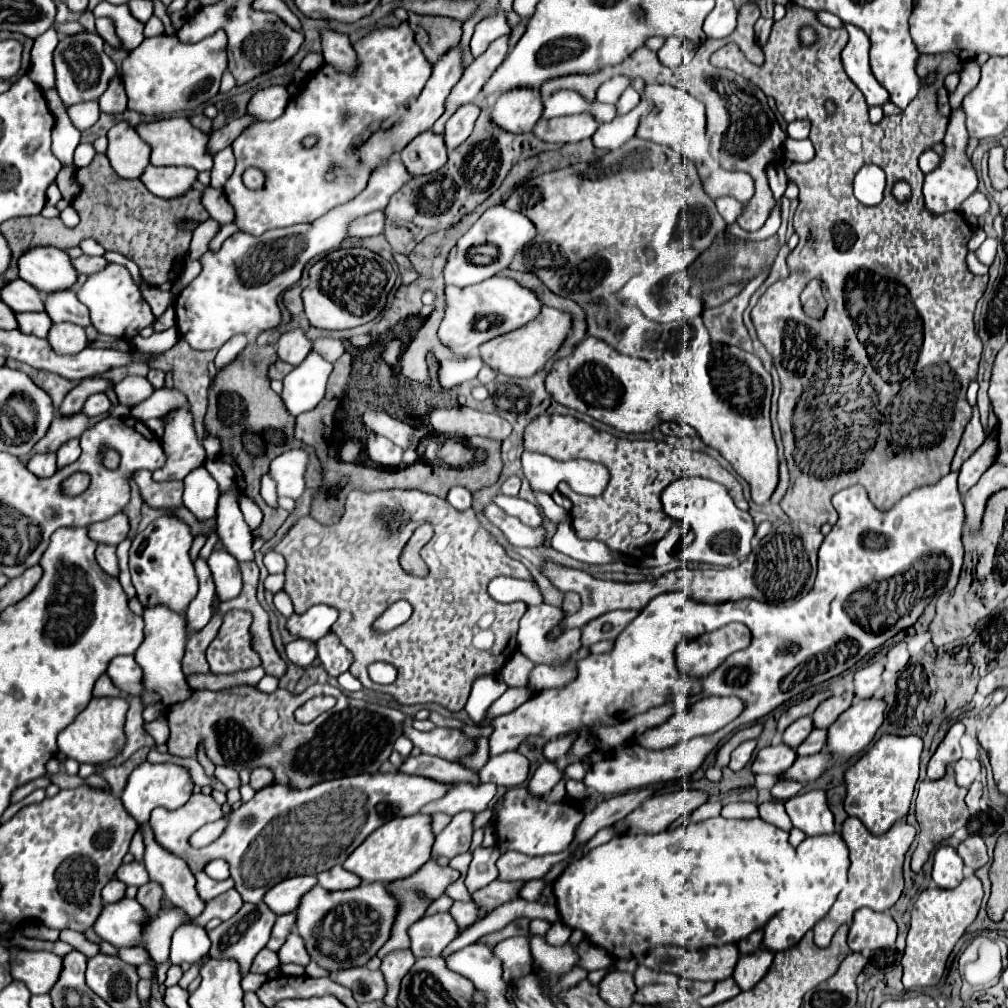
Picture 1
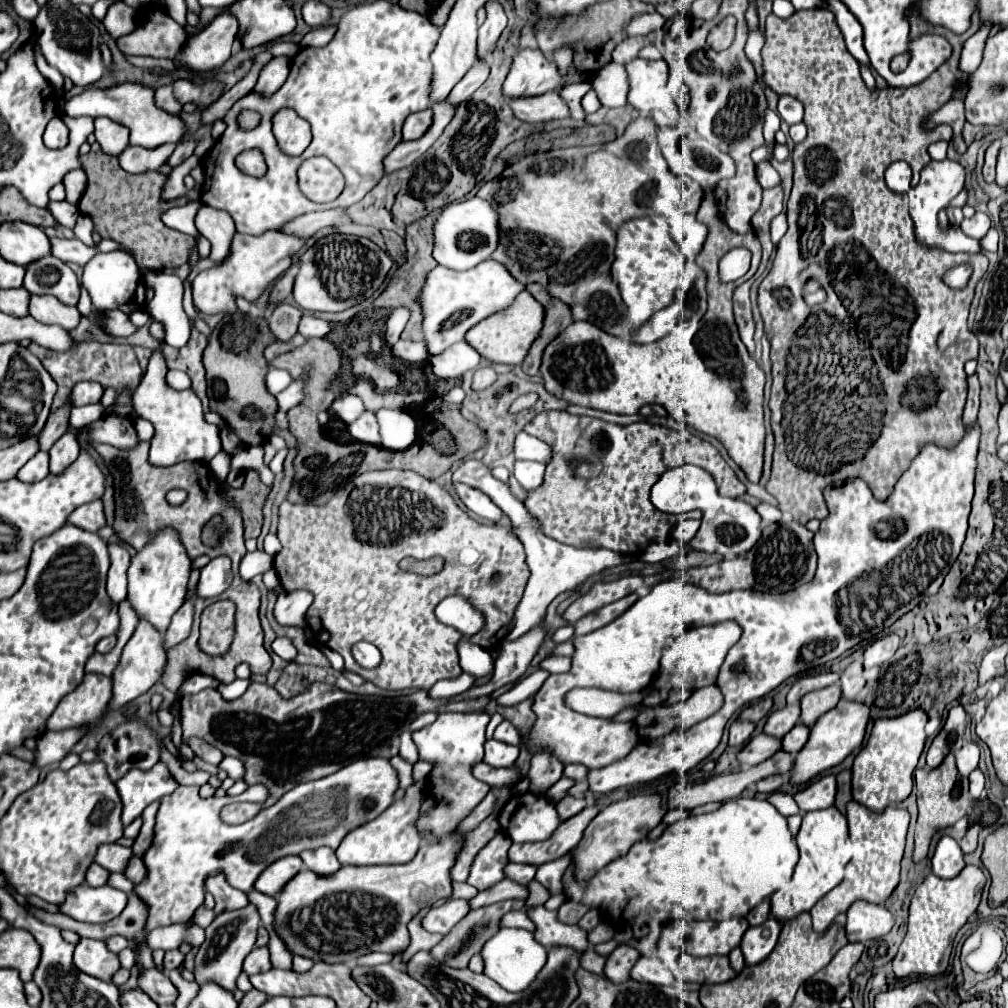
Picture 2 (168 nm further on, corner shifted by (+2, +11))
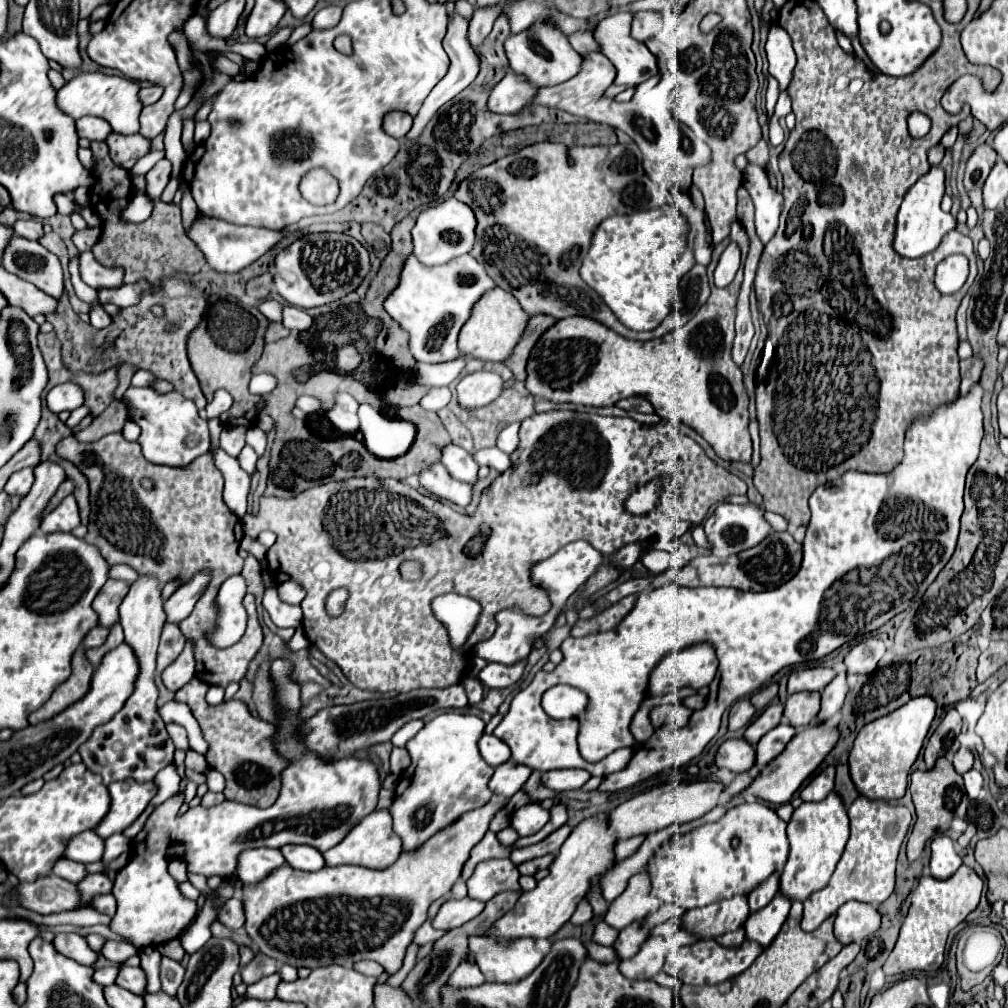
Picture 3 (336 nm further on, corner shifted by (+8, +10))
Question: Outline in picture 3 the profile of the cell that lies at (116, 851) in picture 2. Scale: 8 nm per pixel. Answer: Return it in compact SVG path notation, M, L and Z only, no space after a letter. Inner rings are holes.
M84 831L68 841L66 857L78 863L94 863L102 861L104 855L104 839L100 839L94 831Z

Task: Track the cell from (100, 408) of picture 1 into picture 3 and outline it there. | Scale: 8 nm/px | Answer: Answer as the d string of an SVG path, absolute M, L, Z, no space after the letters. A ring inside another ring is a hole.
M62 383L56 385L48 395L46 395L46 405L52 413L62 413L62 411L74 411L80 405L84 405L84 391L76 387L76 383Z

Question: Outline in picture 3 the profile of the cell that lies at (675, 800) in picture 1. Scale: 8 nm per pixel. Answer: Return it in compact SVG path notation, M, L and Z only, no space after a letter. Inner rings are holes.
M608 815L584 819L560 847L558 855L548 867L550 873L542 881L538 881L536 889L522 893L516 907L508 911L502 919L498 919L498 923L488 931L488 935L496 935L498 939L542 939L554 935L572 917L578 903L586 897L592 879L614 865L614 849L616 839L612 835L612 827L608 825Z

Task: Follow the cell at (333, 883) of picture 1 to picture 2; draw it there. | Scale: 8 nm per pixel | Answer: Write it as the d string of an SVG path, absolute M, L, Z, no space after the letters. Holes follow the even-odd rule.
M322 846L322 848L316 848L316 850L302 850L302 854L298 854L304 862L304 866L320 876L326 876L326 874L332 874L340 868L340 862L336 860L336 854L334 850Z

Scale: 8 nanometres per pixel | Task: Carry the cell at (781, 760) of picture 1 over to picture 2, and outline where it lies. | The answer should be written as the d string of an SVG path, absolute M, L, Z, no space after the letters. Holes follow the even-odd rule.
M758 734L758 736L750 738L750 742L736 754L736 758L740 764L756 766L756 764L768 760L770 756L774 756L778 750L780 750L778 738L770 738L768 734Z

